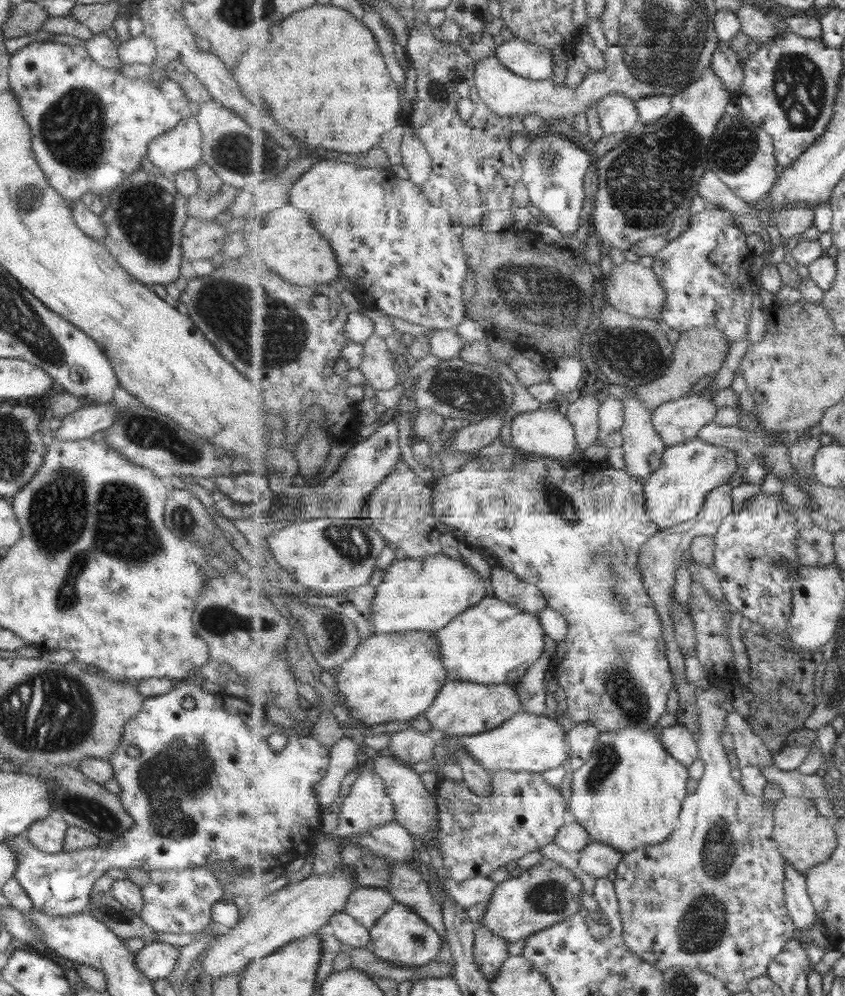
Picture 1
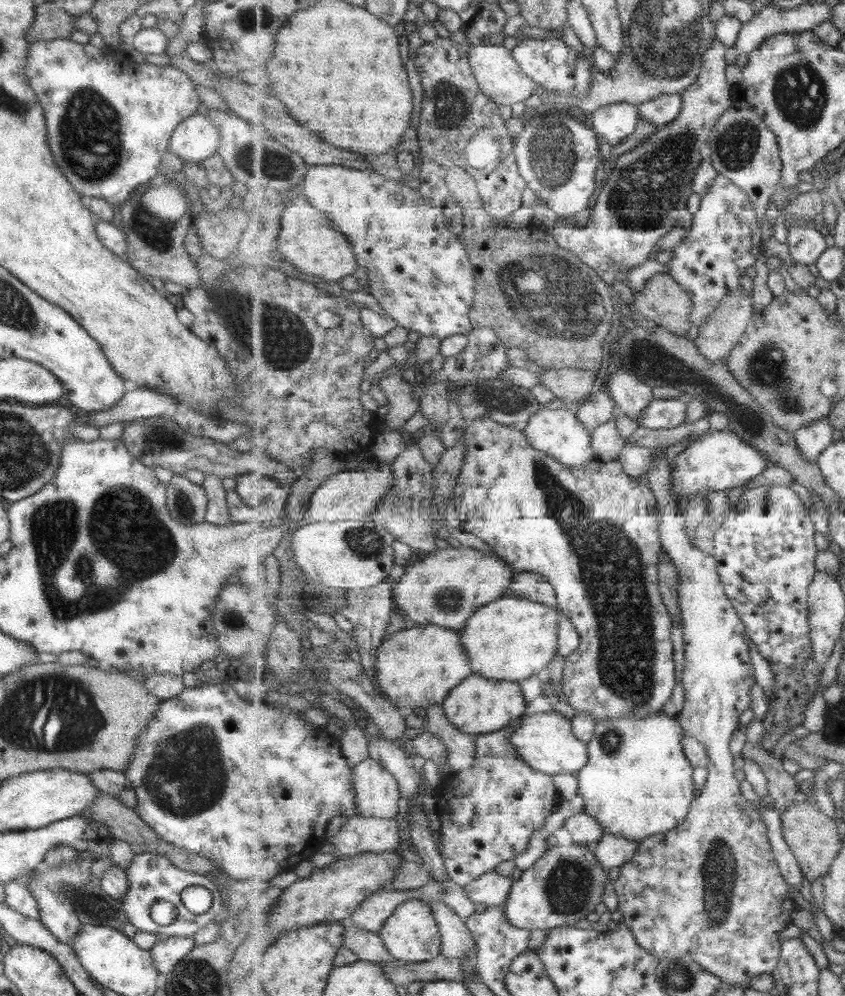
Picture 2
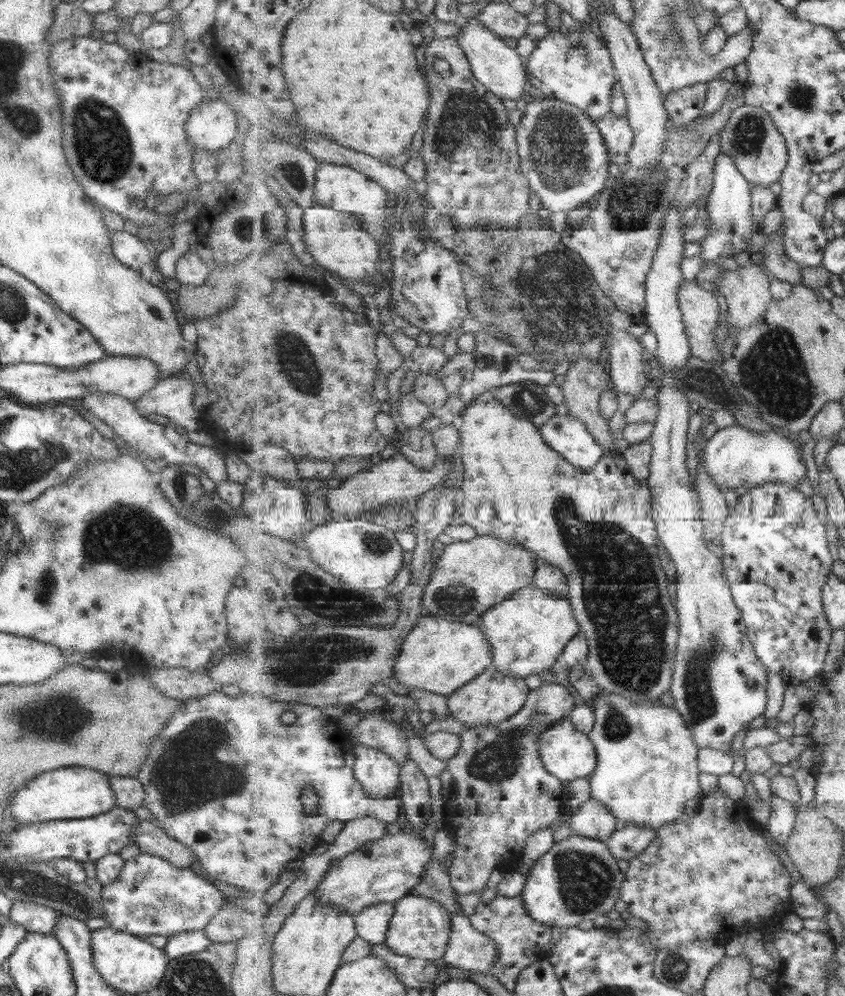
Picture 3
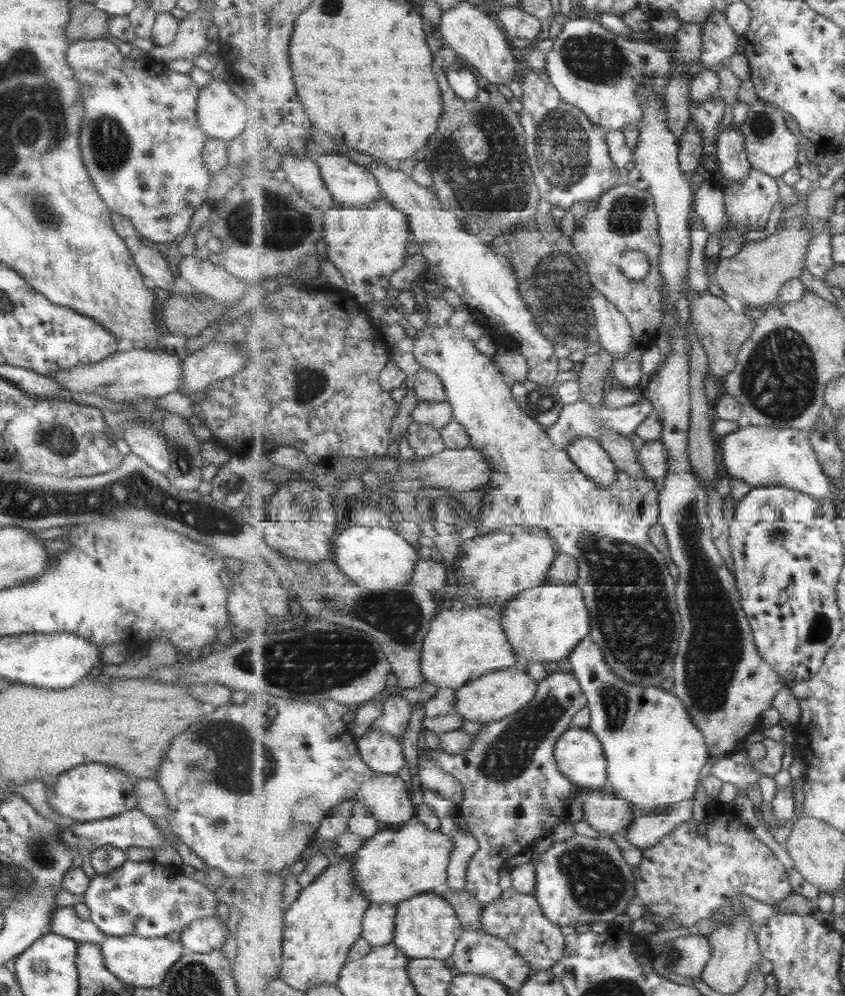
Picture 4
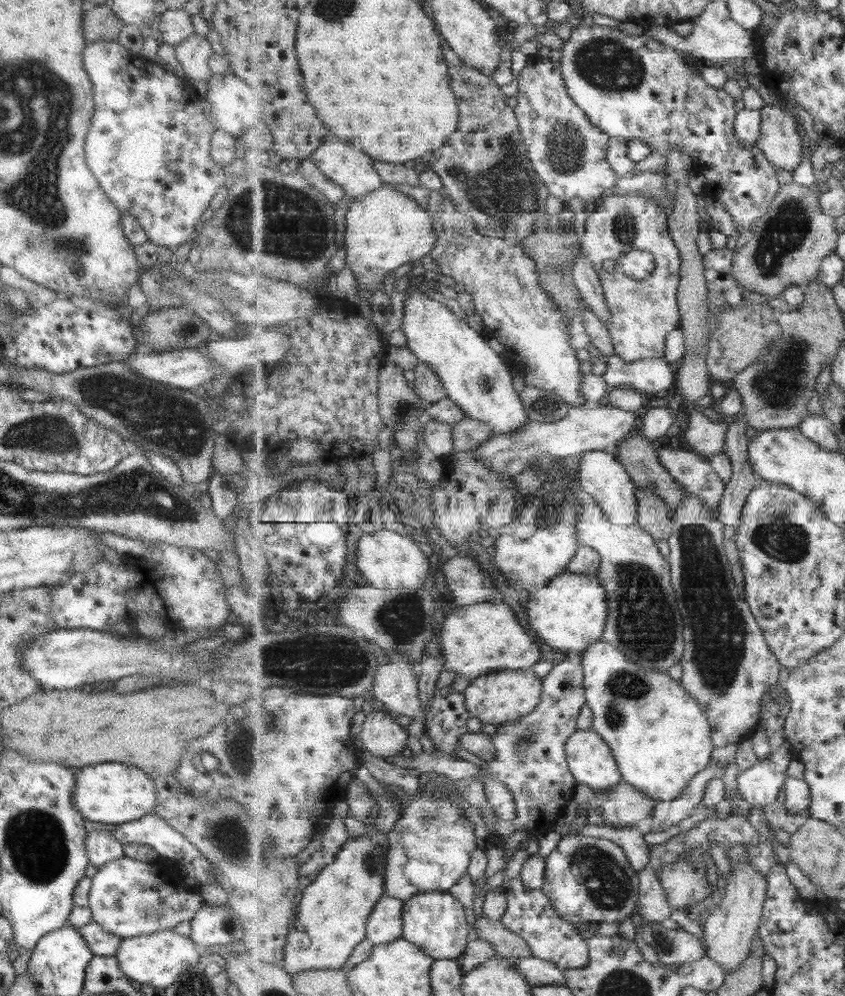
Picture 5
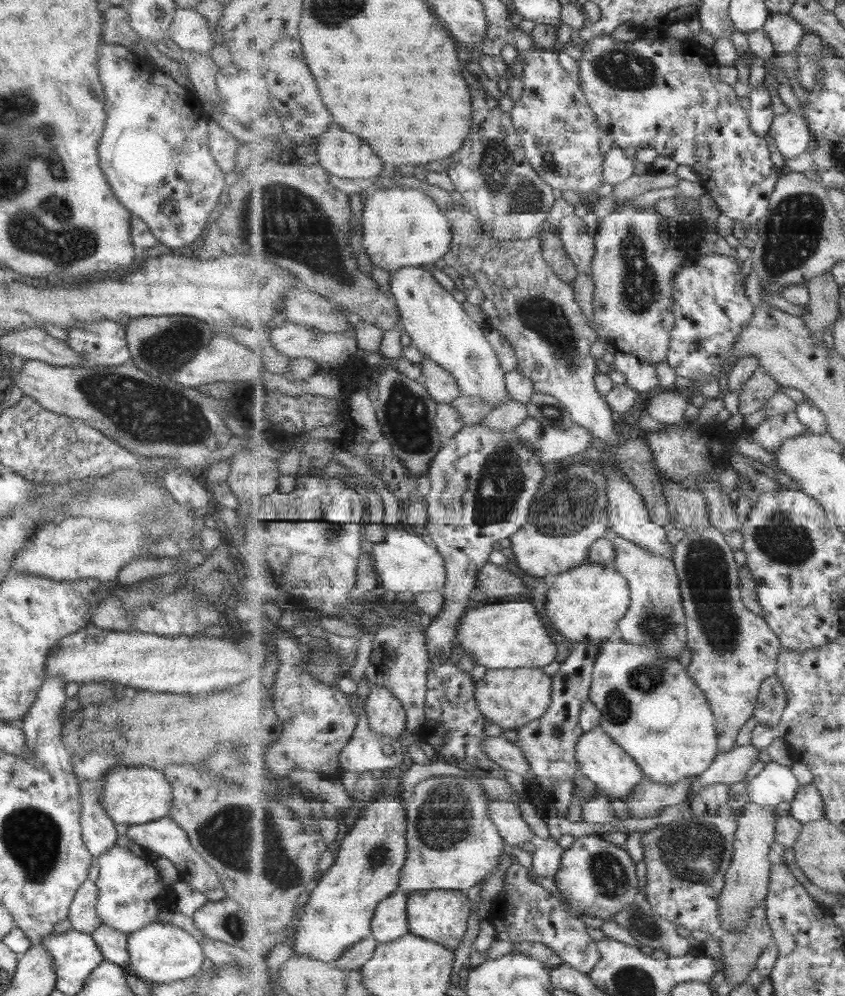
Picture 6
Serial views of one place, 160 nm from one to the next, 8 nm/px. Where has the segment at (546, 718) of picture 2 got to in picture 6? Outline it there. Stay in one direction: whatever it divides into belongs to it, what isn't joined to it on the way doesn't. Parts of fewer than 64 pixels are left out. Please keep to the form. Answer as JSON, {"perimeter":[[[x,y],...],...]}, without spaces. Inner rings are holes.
{"perimeter":[[[600,726],[584,732],[576,746],[576,758],[582,773],[592,781],[598,789],[602,790],[609,798],[623,799],[631,794],[631,791],[642,780],[649,779],[643,769],[627,751],[619,746],[618,742],[611,738]]]}

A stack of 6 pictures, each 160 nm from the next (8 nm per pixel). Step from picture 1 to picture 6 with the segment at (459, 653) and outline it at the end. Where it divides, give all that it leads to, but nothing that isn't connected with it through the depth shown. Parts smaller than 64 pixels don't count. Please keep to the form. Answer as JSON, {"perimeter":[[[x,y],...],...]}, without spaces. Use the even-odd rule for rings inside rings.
{"perimeter":[[[589,562],[557,575],[557,579],[546,592],[546,598],[544,605],[549,622],[551,622],[558,633],[565,639],[569,639],[574,646],[582,643],[605,642],[616,638],[617,628],[623,618],[625,618],[625,614],[629,612],[632,600],[629,580],[625,579],[616,568]]]}

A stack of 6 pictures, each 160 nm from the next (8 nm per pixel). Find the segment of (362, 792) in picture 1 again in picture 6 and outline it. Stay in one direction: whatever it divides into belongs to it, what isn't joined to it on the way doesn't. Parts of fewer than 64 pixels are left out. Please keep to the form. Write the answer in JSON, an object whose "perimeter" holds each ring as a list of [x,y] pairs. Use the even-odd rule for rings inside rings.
{"perimeter":[[[371,685],[365,710],[373,730],[384,736],[399,738],[403,730],[407,729],[407,714],[403,703],[384,686]]]}

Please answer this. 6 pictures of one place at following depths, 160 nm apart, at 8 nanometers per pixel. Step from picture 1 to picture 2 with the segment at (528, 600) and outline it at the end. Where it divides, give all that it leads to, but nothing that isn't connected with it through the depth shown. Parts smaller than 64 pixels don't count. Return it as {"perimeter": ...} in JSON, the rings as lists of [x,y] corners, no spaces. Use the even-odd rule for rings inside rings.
{"perimeter":[[[523,572],[513,576],[513,584],[506,590],[506,596],[523,598],[532,602],[539,602],[547,607],[558,609],[557,591],[543,575]]]}

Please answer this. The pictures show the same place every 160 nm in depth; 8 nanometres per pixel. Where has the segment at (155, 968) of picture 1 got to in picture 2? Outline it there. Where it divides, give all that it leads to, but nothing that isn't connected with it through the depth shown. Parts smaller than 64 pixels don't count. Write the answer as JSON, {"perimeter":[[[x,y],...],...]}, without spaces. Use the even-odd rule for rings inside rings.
{"perimeter":[[[164,937],[148,950],[152,964],[159,974],[169,974],[171,969],[194,947],[192,938]]]}

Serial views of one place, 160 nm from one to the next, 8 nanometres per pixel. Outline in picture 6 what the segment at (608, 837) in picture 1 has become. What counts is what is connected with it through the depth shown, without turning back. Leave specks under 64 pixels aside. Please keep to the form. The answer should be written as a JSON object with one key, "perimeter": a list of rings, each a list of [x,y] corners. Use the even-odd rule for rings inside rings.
{"perimeter":[[[619,638],[605,641],[598,654],[590,699],[603,713],[600,728],[610,734],[655,782],[675,784],[705,773],[721,751],[718,747],[717,717],[711,709],[710,699],[688,673],[688,667],[675,658],[663,655],[659,649],[633,645]]]}

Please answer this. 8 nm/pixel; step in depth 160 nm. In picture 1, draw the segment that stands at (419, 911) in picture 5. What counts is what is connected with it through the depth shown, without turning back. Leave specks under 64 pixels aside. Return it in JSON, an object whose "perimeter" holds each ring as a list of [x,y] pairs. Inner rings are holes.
{"perimeter":[[[396,902],[370,931],[372,941],[368,948],[377,956],[403,967],[425,966],[441,952],[442,935],[425,918],[400,902]]]}

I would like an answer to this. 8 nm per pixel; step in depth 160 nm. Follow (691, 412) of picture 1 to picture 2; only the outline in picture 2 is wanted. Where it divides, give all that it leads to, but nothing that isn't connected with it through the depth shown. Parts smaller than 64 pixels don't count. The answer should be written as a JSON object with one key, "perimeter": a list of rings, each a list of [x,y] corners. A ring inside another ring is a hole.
{"perimeter":[[[653,399],[643,411],[640,424],[652,429],[668,429],[682,425],[687,418],[687,401],[678,399]]]}

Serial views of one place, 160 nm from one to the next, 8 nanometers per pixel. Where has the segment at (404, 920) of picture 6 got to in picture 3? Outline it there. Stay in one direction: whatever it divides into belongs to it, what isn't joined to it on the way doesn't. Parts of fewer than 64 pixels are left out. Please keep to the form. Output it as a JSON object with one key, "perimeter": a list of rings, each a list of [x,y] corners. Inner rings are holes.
{"perimeter":[[[380,902],[363,909],[354,918],[358,936],[373,945],[385,943],[395,911],[396,905],[392,902]]]}

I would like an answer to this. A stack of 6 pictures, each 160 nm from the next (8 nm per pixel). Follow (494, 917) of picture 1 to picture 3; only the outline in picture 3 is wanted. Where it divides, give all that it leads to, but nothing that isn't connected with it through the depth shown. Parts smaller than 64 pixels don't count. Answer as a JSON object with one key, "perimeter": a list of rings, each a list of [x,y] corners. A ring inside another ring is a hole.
{"perimeter":[[[574,833],[556,842],[555,846],[529,870],[528,881],[520,893],[528,913],[547,926],[562,928],[579,926],[583,920],[593,920],[595,916],[615,910],[615,902],[621,898],[622,884],[626,877],[617,861],[607,842]]]}

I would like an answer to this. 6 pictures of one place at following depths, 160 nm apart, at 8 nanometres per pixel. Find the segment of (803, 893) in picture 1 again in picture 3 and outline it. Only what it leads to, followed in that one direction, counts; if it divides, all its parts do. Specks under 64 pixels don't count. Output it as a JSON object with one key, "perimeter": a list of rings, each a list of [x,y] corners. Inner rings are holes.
{"perimeter":[[[772,794],[769,800],[771,811],[766,832],[769,832],[772,838],[783,845],[787,851],[788,842],[796,823],[797,805],[775,794]]]}

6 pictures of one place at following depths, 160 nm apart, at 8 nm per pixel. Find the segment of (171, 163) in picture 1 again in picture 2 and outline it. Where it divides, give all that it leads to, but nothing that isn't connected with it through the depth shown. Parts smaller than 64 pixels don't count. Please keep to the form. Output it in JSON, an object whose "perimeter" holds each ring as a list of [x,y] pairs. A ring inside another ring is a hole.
{"perimeter":[[[199,111],[179,122],[167,141],[168,151],[183,163],[205,162],[216,152],[217,145],[217,129]]]}

